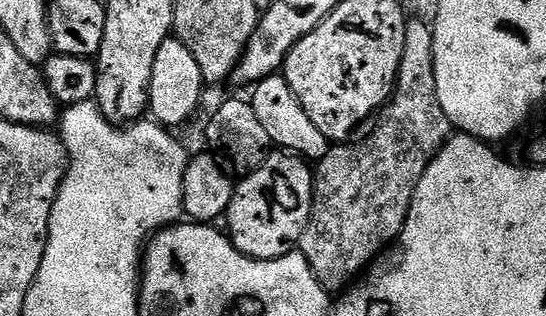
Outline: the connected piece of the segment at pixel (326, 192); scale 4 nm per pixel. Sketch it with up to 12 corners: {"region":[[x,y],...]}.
{"region":[[406,20],[370,141],[315,165],[299,252],[344,290],[451,136],[433,30]]}

